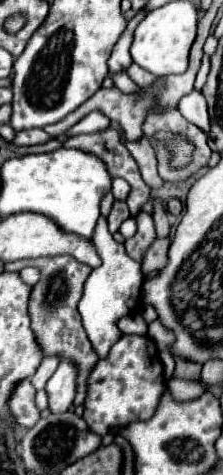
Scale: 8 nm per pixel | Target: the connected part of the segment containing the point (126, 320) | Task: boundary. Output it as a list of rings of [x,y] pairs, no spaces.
[[[140,314],[122,316],[122,320],[118,320],[118,328],[122,334],[146,334],[146,330],[148,330],[148,326]]]

